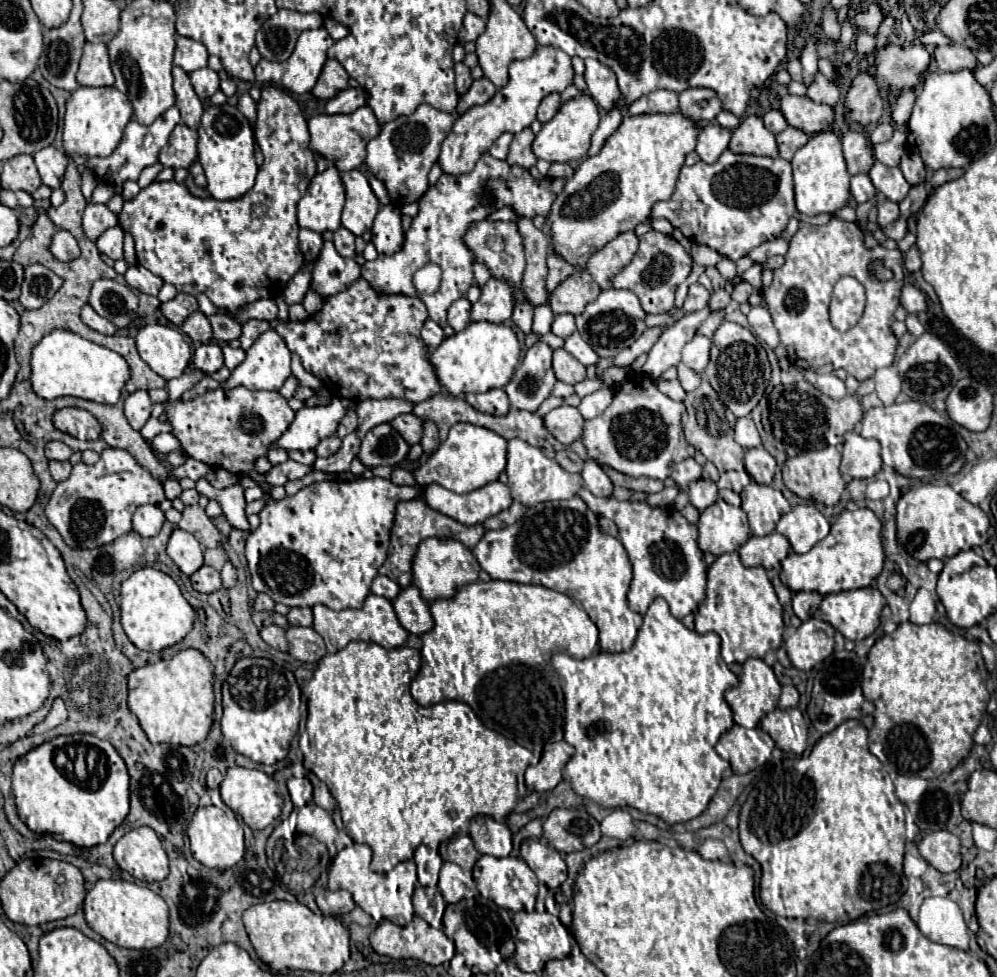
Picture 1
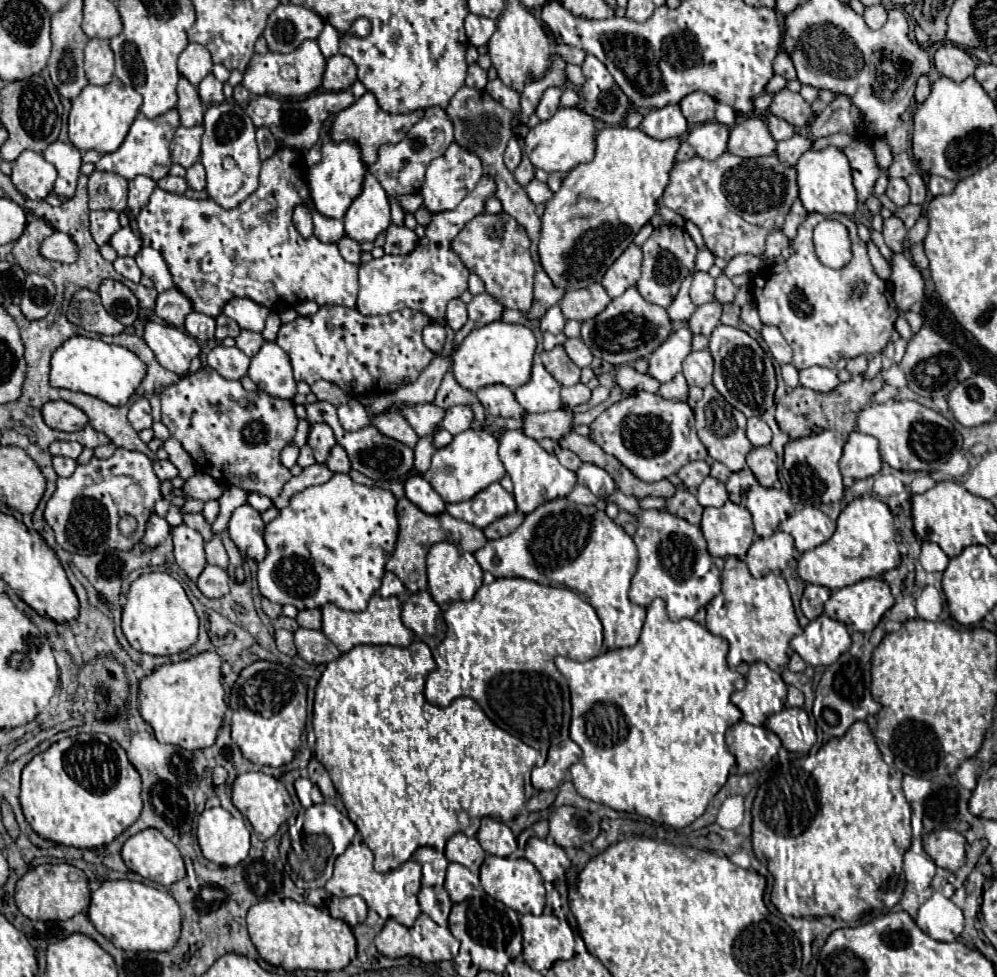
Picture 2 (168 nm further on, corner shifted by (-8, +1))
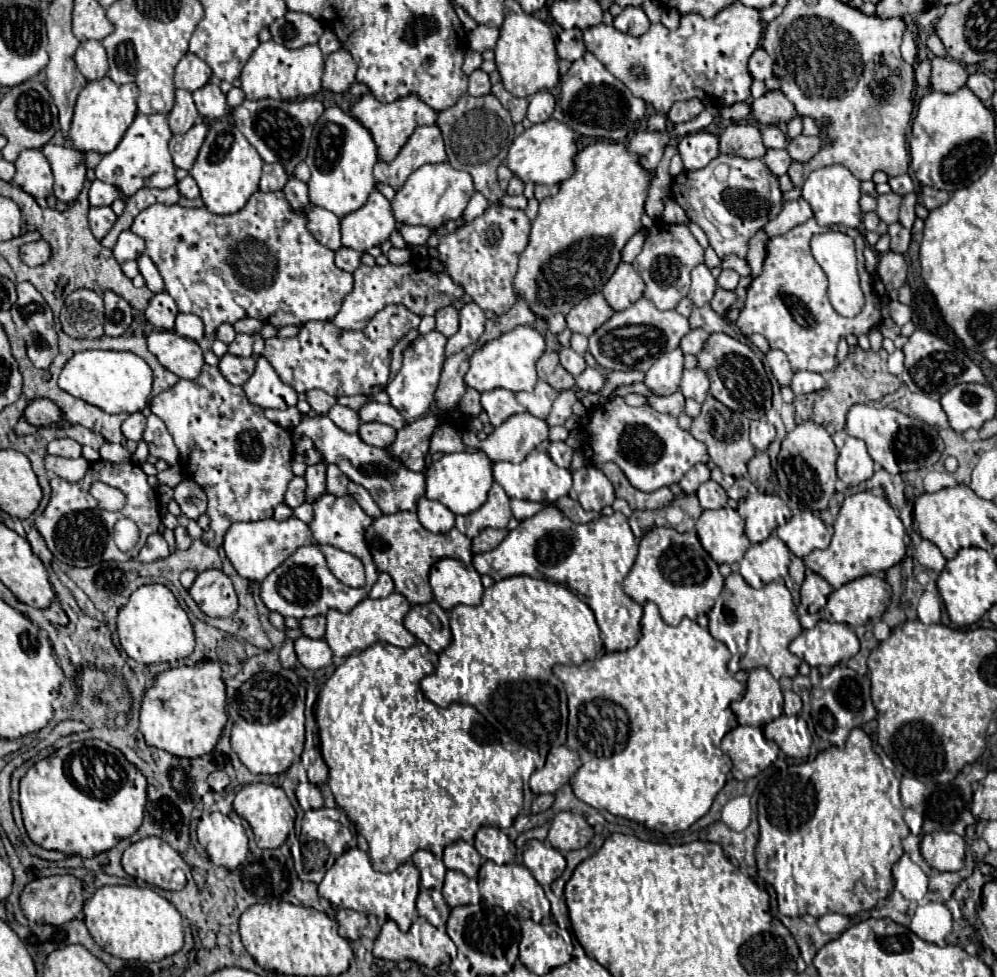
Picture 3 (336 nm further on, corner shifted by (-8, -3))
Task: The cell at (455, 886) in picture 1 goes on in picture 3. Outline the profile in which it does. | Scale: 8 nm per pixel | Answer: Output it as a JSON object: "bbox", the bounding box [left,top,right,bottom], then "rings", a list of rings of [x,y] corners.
{"bbox":[443,871,481,907],"rings":[[[447,871],[445,885],[443,885],[443,897],[445,897],[447,905],[451,905],[451,907],[481,902],[477,880],[469,878],[459,871]]]}

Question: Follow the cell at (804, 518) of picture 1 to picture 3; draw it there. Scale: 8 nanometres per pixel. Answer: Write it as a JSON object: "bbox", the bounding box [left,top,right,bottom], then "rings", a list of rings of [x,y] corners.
{"bbox":[777,511,831,557],"rings":[[[811,511],[791,517],[777,529],[777,535],[797,557],[805,557],[815,549],[827,549],[831,543],[831,533],[827,531],[825,523]]]}

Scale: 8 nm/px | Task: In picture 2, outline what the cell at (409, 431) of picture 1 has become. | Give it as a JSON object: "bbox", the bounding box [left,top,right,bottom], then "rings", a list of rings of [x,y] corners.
{"bbox":[371,411,417,447],"rings":[[[385,411],[385,413],[379,413],[379,415],[373,415],[371,417],[371,425],[377,427],[377,431],[385,437],[391,437],[395,441],[401,441],[403,445],[407,447],[415,447],[417,443],[417,435],[415,431],[409,427],[409,423],[397,413],[397,411]]]}

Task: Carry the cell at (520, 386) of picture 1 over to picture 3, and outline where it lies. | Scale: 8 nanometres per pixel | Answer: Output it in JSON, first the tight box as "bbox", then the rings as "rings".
{"bbox":[517,381,559,419],"rings":[[[539,381],[537,387],[531,393],[525,393],[525,391],[517,393],[517,399],[531,415],[535,415],[539,419],[545,419],[551,411],[551,403],[555,401],[557,395],[559,393],[547,381]]]}

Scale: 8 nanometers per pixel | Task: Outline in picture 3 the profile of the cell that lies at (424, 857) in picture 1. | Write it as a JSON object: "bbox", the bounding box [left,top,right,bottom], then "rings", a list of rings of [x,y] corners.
{"bbox":[411,851,447,891],"rings":[[[417,851],[411,859],[413,859],[415,867],[419,869],[421,888],[441,891],[443,877],[447,872],[443,861],[437,859],[431,851]]]}

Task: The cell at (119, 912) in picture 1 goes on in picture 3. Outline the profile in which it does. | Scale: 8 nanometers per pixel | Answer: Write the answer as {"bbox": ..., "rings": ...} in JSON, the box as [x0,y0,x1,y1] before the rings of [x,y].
{"bbox":[83,887,183,961],"rings":[[[101,887],[85,901],[83,913],[95,943],[113,957],[161,961],[183,947],[183,921],[179,911],[149,887]]]}

